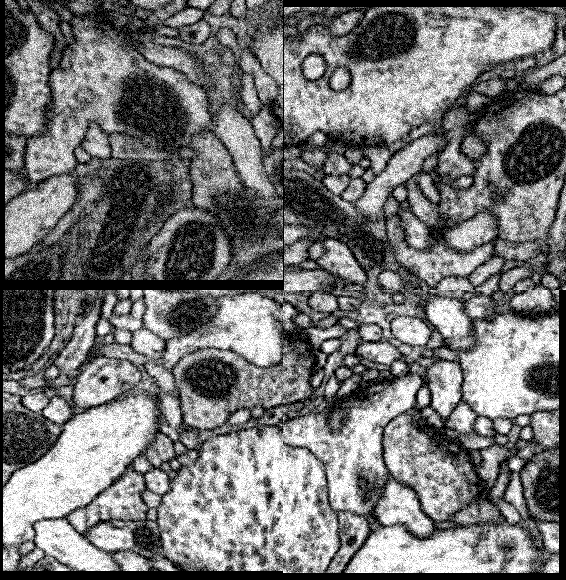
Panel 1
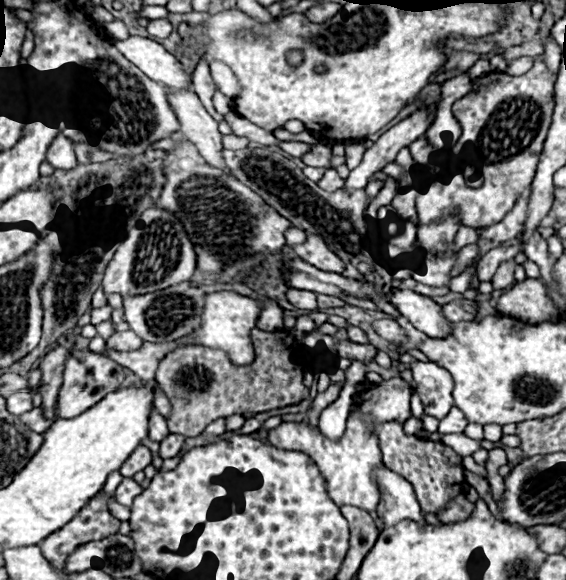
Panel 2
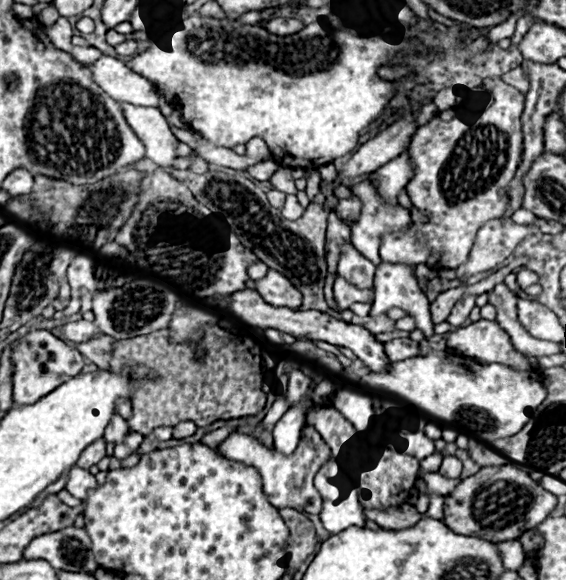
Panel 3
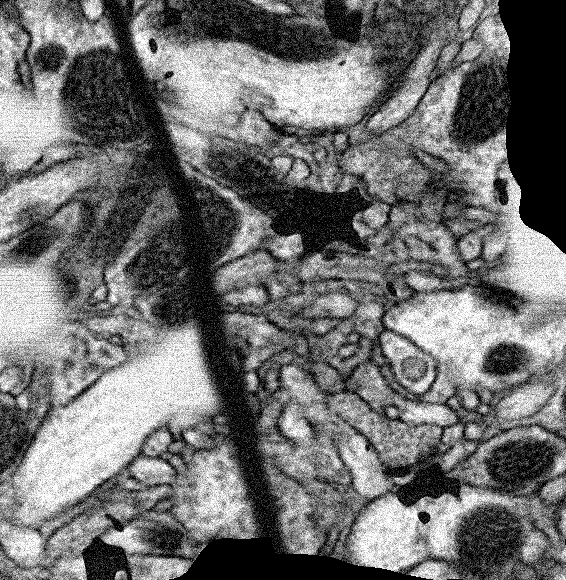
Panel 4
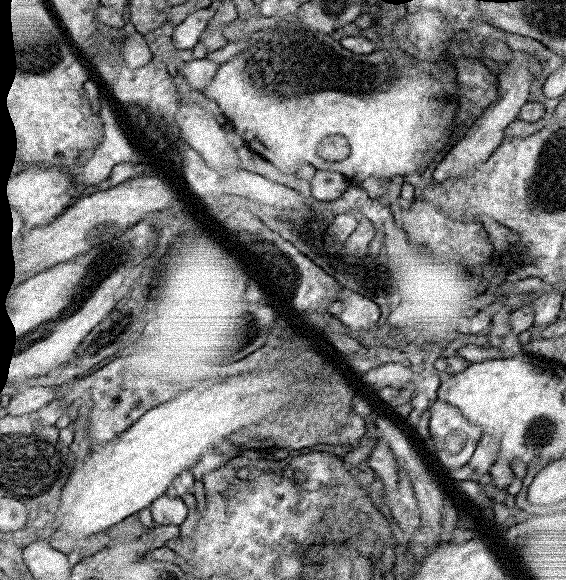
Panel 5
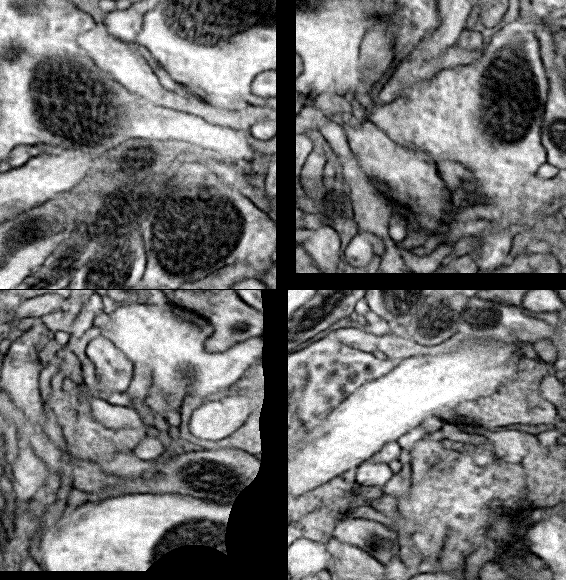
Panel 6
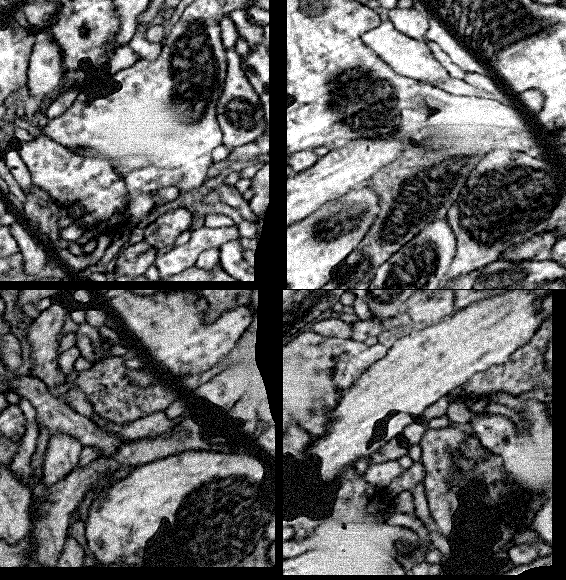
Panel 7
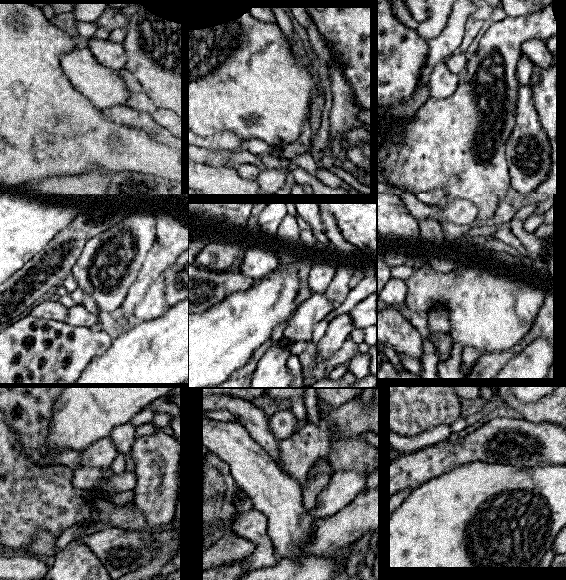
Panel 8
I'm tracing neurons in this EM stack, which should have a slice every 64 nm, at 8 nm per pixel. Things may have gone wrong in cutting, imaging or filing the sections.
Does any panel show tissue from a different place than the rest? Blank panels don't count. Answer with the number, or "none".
none

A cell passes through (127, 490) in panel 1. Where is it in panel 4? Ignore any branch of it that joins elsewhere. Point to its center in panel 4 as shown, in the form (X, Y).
(77, 538)

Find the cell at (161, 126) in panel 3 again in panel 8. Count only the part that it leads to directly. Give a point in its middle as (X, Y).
(105, 89)

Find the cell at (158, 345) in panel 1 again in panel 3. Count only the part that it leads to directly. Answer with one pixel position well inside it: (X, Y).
(83, 330)

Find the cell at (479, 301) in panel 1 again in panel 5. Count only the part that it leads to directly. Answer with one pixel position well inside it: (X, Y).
(473, 353)

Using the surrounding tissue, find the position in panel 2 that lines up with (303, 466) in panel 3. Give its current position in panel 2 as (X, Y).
(353, 460)

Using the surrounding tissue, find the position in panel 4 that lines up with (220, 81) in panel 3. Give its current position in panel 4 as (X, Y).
(198, 50)

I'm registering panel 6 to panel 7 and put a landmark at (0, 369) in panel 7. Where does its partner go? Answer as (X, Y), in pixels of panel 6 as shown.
(549, 411)

